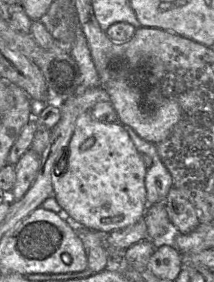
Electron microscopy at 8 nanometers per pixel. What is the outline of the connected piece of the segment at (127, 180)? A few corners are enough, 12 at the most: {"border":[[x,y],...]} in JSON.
{"border":[[77,118],[52,169],[65,217],[143,219],[146,172],[121,123]]}

